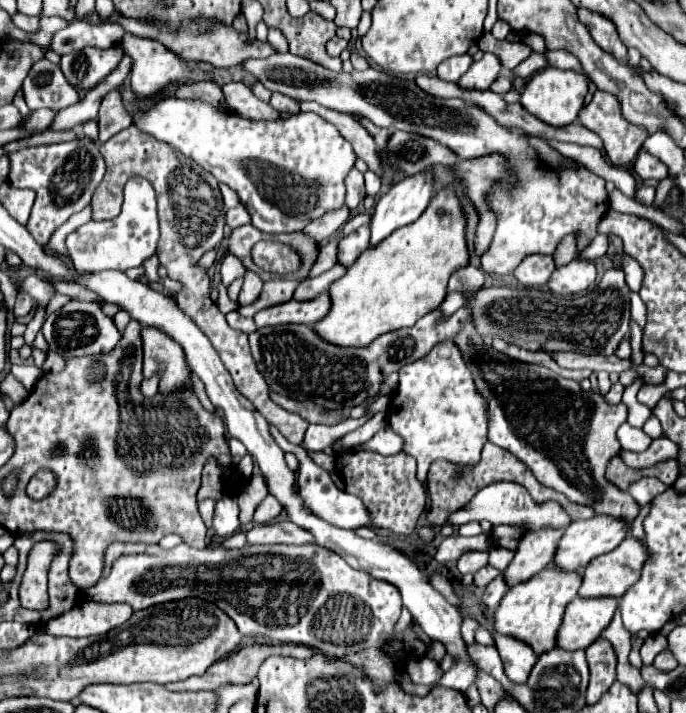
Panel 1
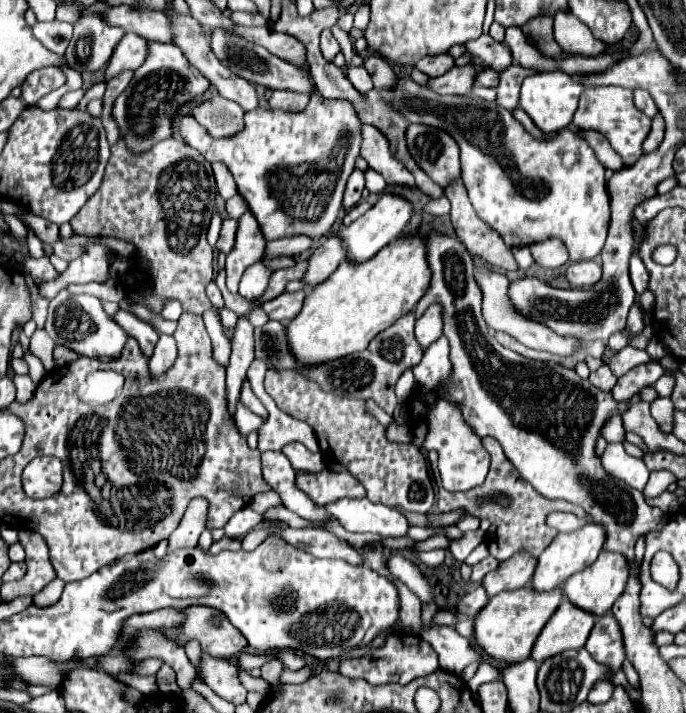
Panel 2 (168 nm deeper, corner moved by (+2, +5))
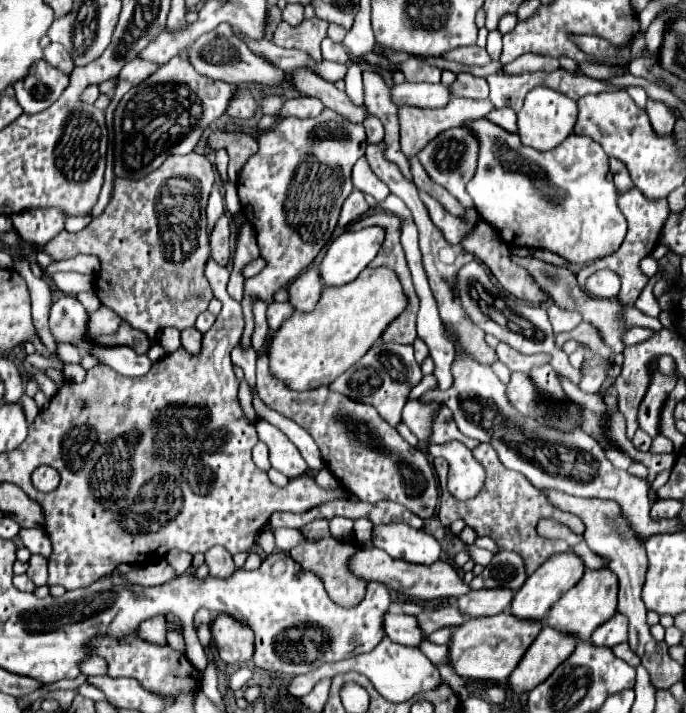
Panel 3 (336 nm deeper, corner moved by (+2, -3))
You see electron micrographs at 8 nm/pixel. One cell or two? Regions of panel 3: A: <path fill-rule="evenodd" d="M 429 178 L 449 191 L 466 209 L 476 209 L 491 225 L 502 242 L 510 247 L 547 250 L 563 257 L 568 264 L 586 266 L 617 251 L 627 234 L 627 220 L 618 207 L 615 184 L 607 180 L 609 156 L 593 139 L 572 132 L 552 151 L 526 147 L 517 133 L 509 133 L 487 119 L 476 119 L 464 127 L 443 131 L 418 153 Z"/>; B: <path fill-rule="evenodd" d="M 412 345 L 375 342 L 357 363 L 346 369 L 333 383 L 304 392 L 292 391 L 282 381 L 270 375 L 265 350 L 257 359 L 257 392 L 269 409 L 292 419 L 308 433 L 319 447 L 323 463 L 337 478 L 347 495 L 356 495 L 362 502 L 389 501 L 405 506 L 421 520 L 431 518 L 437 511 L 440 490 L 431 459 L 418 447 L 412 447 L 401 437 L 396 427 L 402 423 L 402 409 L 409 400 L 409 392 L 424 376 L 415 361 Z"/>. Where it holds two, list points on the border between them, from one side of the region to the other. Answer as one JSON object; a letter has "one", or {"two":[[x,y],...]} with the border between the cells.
{"A":{"two":[[464,127],[467,127],[477,139],[477,164],[474,175],[465,187],[476,208]]},"B":{"two":[[328,386],[330,389],[346,394],[358,402],[371,405],[395,428]]}}

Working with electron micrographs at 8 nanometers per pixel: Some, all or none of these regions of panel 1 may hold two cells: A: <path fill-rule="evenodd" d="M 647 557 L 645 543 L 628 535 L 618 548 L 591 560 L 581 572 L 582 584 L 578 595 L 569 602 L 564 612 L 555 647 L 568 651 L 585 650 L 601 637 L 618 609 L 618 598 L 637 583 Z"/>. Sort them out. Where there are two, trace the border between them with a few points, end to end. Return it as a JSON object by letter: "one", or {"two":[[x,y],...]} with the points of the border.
{"A":{"two":[[577,595],[584,598],[609,597],[617,599]]}}

